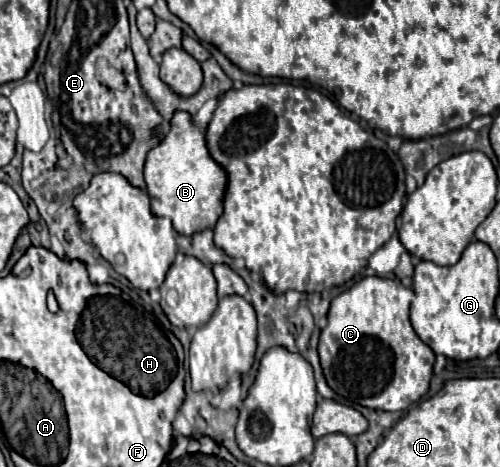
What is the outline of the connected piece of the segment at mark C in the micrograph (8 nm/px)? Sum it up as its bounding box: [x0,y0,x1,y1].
[318,276,434,412]

